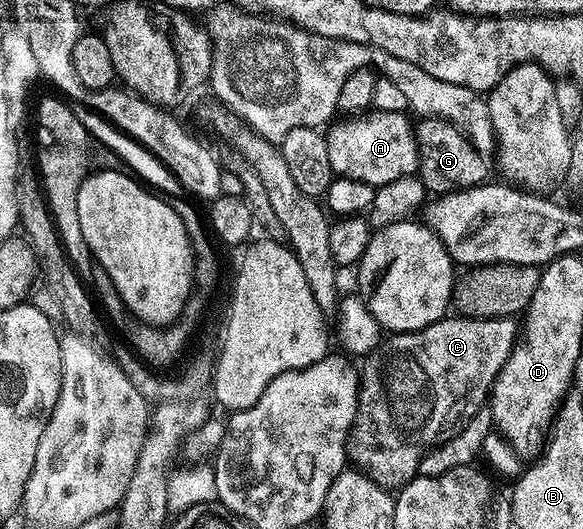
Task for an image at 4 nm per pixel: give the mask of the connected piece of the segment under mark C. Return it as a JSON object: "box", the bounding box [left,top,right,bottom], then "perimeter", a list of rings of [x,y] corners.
{"box":[347,314,521,490],"perimeter":[[[462,314],[456,315],[456,317],[456,320],[451,320],[452,318],[438,320],[437,322],[433,322],[428,328],[422,328],[416,332],[397,332],[388,335],[386,339],[380,343],[379,347],[376,348],[374,352],[367,353],[363,360],[365,361],[363,368],[361,366],[361,371],[358,373],[359,405],[357,406],[356,418],[352,423],[351,432],[348,434],[347,456],[349,457],[350,463],[354,465],[358,471],[365,473],[367,477],[382,485],[383,488],[398,490],[410,482],[414,476],[418,476],[419,463],[423,461],[428,451],[434,448],[436,444],[448,439],[452,434],[458,432],[463,425],[471,421],[468,416],[459,418],[461,412],[467,410],[467,414],[469,414],[469,412],[473,413],[473,410],[478,410],[478,412],[484,411],[492,389],[495,386],[495,379],[499,376],[499,371],[505,366],[509,354],[514,350],[517,337],[521,332],[520,325],[515,325],[516,321],[509,316],[496,316],[493,320],[477,320]]]}

